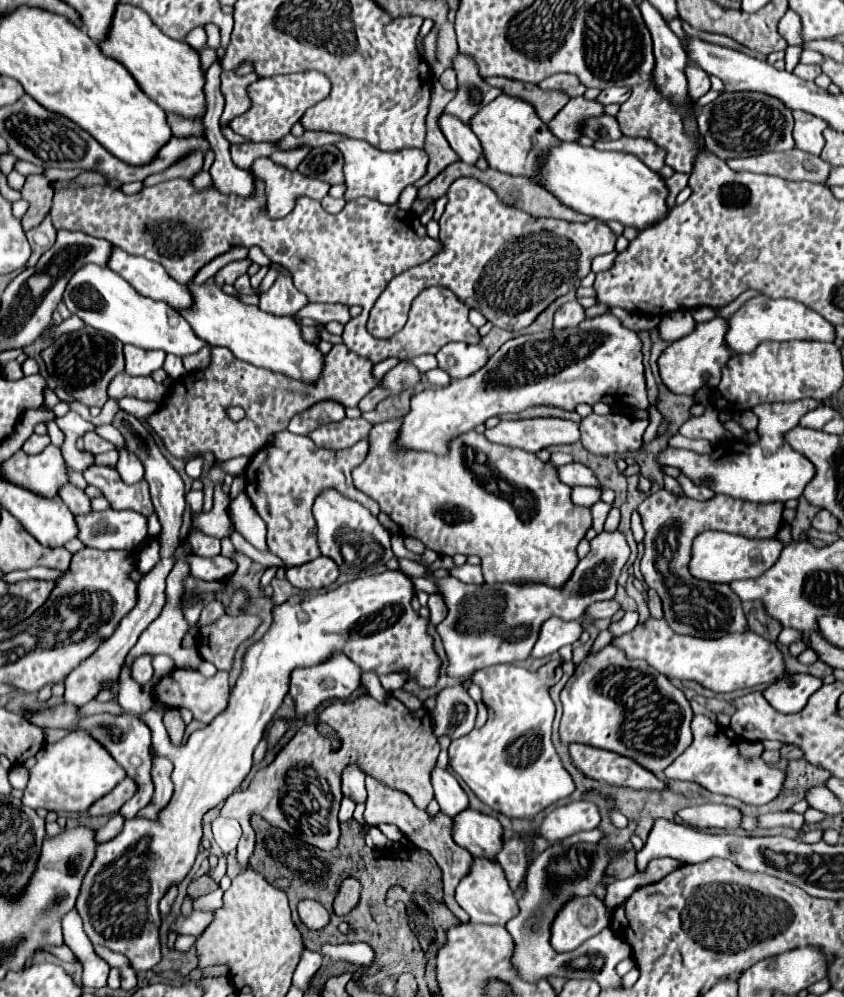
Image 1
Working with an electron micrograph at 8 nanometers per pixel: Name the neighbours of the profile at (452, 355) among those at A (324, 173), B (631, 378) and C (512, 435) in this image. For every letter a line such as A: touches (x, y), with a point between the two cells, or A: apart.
A: apart
B: touches (473, 372)
C: apart

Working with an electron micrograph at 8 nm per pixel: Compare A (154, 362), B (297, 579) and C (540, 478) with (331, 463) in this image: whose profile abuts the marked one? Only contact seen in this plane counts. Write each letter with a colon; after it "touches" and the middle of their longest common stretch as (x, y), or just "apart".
A: apart
B: touches (305, 562)
C: touches (358, 488)

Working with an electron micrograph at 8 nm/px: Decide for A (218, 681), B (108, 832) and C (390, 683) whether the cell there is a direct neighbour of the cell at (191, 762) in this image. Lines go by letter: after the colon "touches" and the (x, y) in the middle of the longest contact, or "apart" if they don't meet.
A: touches (220, 713)
B: touches (115, 836)
C: touches (397, 671)

